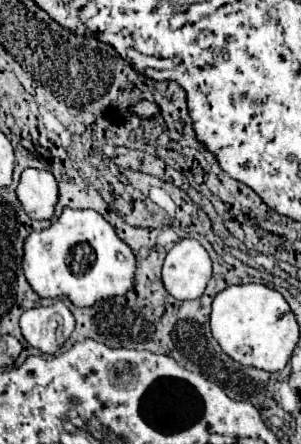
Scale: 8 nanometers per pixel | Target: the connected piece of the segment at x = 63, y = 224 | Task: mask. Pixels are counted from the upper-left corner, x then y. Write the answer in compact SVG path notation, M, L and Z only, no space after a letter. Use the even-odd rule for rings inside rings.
M64 208L62 216L52 222L50 228L42 232L32 232L28 236L28 242L24 244L24 274L42 298L56 298L66 296L70 302L78 308L94 306L96 302L110 300L114 296L126 296L134 288L134 274L136 274L136 256L132 248L118 238L114 228L96 212L96 210L72 210ZM118 254L124 256L124 260L118 260Z

